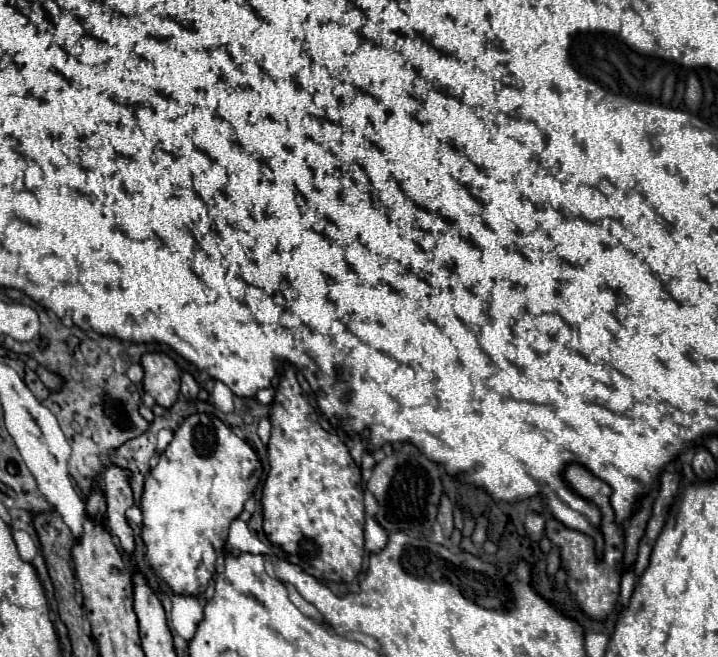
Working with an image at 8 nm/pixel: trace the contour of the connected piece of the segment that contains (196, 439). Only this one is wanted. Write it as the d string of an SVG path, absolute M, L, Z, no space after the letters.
M205 413L191 415L175 431L173 441L161 453L159 463L149 471L143 487L143 499L139 503L143 513L141 539L145 543L145 557L155 575L175 595L203 595L209 581L215 575L217 557L227 543L227 531L233 519L243 511L243 503L251 497L261 477L261 463L257 453L219 419L211 419Z

